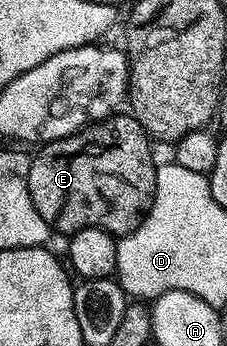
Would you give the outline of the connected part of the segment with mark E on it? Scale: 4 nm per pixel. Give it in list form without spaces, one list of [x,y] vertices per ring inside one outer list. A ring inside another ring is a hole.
[[[131,115],[105,117],[57,141],[41,144],[29,163],[28,190],[38,215],[56,232],[71,235],[83,229],[101,229],[123,235],[143,223],[155,195],[157,162],[152,162],[152,145],[148,132]]]

